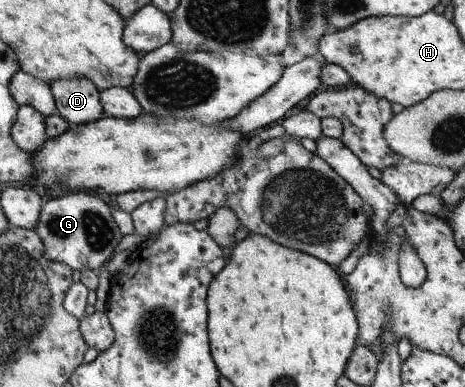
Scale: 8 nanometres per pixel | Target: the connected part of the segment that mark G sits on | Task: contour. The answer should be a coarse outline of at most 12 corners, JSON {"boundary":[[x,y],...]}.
{"boundary":[[78,190],[42,203],[43,255],[97,271],[122,236],[108,207]]}

